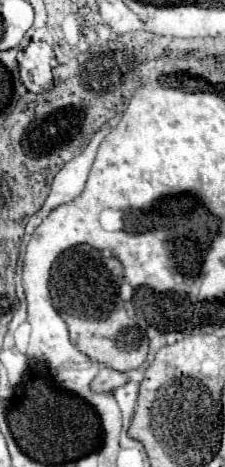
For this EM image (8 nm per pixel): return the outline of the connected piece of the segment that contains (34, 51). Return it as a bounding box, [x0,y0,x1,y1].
[20,41,54,93]

